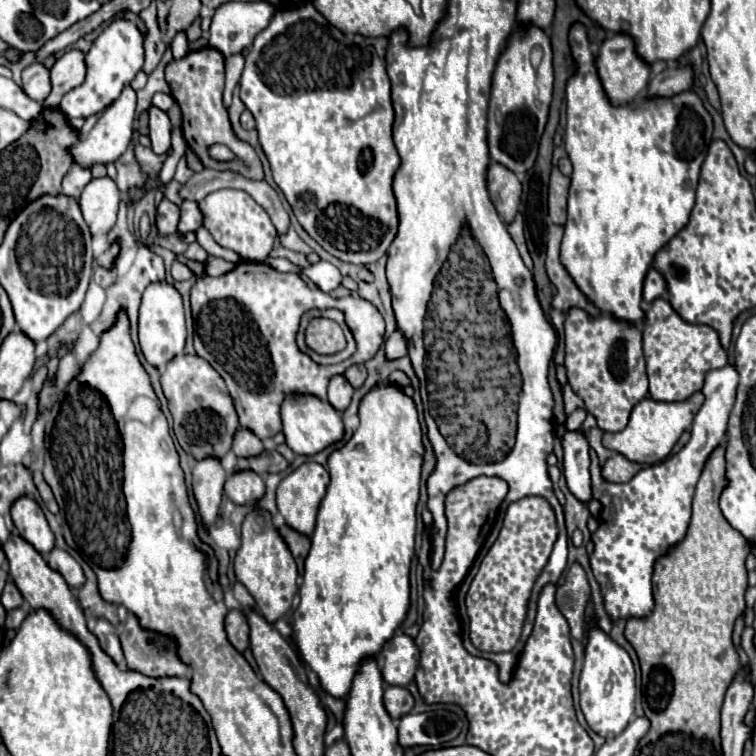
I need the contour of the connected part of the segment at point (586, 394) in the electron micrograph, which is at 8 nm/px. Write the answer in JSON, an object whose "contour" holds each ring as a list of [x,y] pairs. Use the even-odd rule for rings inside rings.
{"contour":[[[570,308],[564,320],[564,338],[566,338],[566,374],[572,390],[584,400],[586,410],[596,418],[598,428],[604,432],[620,432],[628,424],[630,410],[648,394],[648,378],[642,356],[642,330],[634,322],[618,320],[612,314],[600,314],[590,318],[582,308]]]}

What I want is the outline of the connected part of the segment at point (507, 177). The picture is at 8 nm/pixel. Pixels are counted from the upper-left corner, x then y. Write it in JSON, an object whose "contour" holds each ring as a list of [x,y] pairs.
{"contour":[[[492,162],[488,166],[488,192],[502,220],[510,224],[518,212],[522,194],[522,186],[514,172],[510,172],[506,166]]]}

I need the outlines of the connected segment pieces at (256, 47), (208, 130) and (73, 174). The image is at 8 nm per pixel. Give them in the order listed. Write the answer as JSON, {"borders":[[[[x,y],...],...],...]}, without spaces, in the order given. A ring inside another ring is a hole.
{"borders":[[[[302,4],[296,8],[280,10],[272,18],[272,22],[254,38],[252,52],[246,56],[246,66],[240,76],[240,98],[246,104],[246,108],[254,114],[256,130],[260,138],[260,146],[270,162],[270,170],[274,176],[274,182],[284,192],[288,204],[292,206],[298,222],[302,228],[332,256],[352,262],[352,264],[372,264],[378,258],[382,258],[388,252],[388,246],[392,244],[396,232],[398,232],[398,214],[396,214],[396,200],[392,194],[392,178],[400,166],[400,156],[396,152],[396,146],[392,142],[392,122],[394,122],[394,110],[390,100],[390,80],[386,74],[384,60],[376,54],[374,46],[368,42],[368,38],[362,38],[360,34],[342,34],[338,28],[334,28],[316,8],[314,4]]],[[[202,48],[202,50],[194,50],[188,52],[182,58],[174,58],[166,70],[166,82],[170,86],[170,94],[172,98],[180,104],[182,110],[182,130],[184,130],[184,138],[188,142],[188,146],[198,154],[198,158],[202,160],[202,164],[206,168],[214,168],[214,170],[234,170],[240,172],[246,178],[252,180],[262,180],[264,172],[262,172],[262,164],[260,158],[256,156],[254,148],[242,140],[236,138],[230,120],[228,120],[228,112],[222,104],[222,92],[224,92],[224,56],[214,50],[214,48]],[[212,144],[226,144],[230,146],[230,150],[234,152],[234,160],[228,162],[218,162],[212,156],[208,156],[208,148]]],[[[74,164],[74,166],[70,168],[70,172],[64,176],[62,194],[78,200],[80,194],[82,194],[82,190],[84,190],[84,186],[86,186],[90,180],[92,180],[90,170],[84,170],[84,168],[80,168],[78,164]]]]}

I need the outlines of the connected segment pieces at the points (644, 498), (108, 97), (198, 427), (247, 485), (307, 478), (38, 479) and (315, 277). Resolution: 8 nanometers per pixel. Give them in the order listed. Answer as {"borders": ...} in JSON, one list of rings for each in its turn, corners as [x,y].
{"borders":[[[[732,364],[710,370],[706,374],[706,384],[702,388],[706,400],[700,412],[694,416],[692,436],[688,444],[678,454],[666,458],[664,462],[642,468],[628,484],[606,482],[600,476],[596,452],[594,450],[590,452],[592,492],[594,498],[602,504],[600,528],[592,534],[594,554],[590,556],[590,564],[602,588],[606,612],[610,614],[612,620],[630,616],[642,618],[652,612],[654,560],[666,554],[672,544],[680,542],[688,530],[694,488],[710,452],[726,438],[726,426],[730,410],[736,400],[738,378],[740,378],[738,370]]],[[[124,18],[114,20],[94,40],[90,52],[86,54],[86,78],[80,86],[76,86],[68,94],[64,94],[62,104],[60,104],[62,114],[68,120],[88,118],[92,114],[98,114],[100,110],[110,106],[120,96],[122,88],[128,86],[130,80],[142,70],[142,64],[144,64],[144,44],[142,44],[140,30]]],[[[178,354],[160,374],[160,384],[168,400],[170,414],[174,418],[174,434],[178,438],[180,448],[194,460],[222,460],[230,452],[232,438],[240,424],[238,414],[234,410],[234,402],[218,372],[198,356]]],[[[236,472],[236,474],[230,474],[226,478],[226,484],[224,484],[224,492],[226,496],[234,502],[234,504],[240,504],[240,506],[246,506],[246,504],[256,504],[264,498],[264,480],[256,474],[256,472]]],[[[304,462],[300,468],[296,468],[292,474],[288,474],[276,492],[276,504],[278,504],[278,512],[284,516],[286,524],[304,534],[304,536],[312,536],[314,532],[314,524],[316,524],[316,512],[320,506],[320,500],[326,494],[326,486],[330,482],[330,476],[326,472],[324,466],[316,464],[316,462]]],[[[39,471],[34,472],[33,481],[48,510],[51,511],[53,514],[58,514],[59,506],[54,498],[51,488],[46,483],[42,473]]],[[[320,260],[318,264],[310,264],[308,268],[302,270],[322,292],[332,292],[340,286],[342,282],[342,274],[338,272],[336,266],[332,266],[330,262]]]]}

